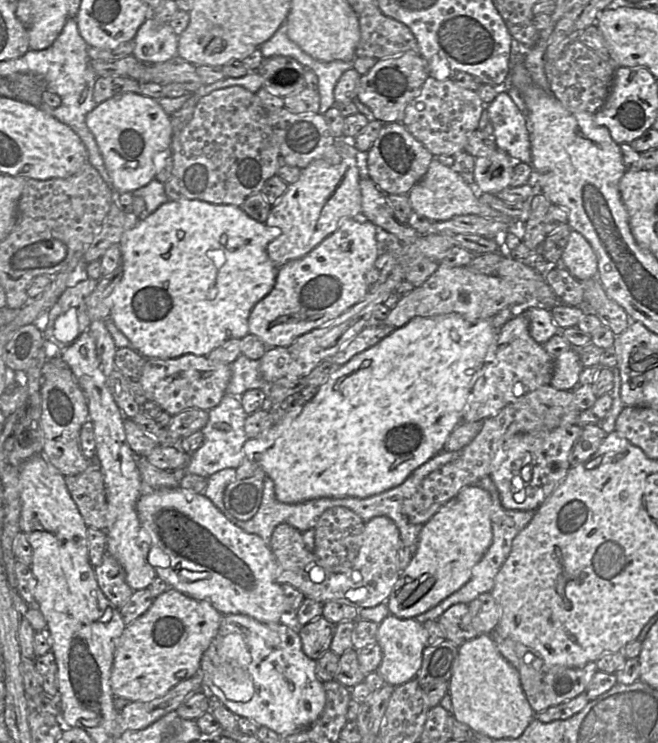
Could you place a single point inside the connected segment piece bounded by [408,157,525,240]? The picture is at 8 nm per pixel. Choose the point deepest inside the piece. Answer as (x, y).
(441, 194)

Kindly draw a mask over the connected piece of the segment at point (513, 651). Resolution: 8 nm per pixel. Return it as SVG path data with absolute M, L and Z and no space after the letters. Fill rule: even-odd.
M496 633L491 635L502 656L517 669L523 691L536 714L550 707L568 702L576 696L585 693L592 678L598 671L595 662L576 668L550 665L544 661L536 650L513 639L501 637Z

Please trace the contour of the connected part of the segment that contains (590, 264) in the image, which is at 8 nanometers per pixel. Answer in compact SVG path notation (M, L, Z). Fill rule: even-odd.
M571 230L560 264L578 281L598 275L598 258L590 243L576 230Z

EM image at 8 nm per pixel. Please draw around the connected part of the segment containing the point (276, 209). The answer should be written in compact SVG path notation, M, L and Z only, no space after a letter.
M354 137L335 138L336 151L341 157L339 164L331 164L324 159L311 162L302 169L297 181L288 185L281 199L272 206L266 225L277 227L281 234L267 246L267 253L276 268L308 254L326 237L335 232L345 219L360 218L362 196L360 173Z

